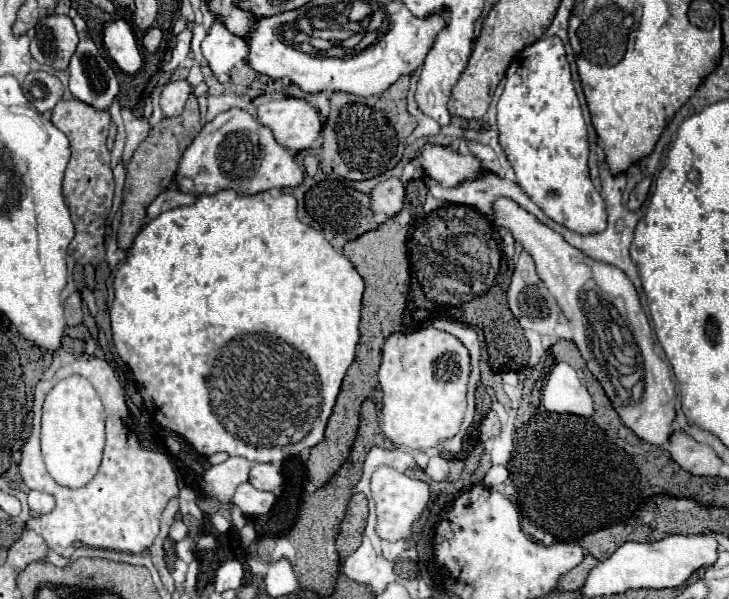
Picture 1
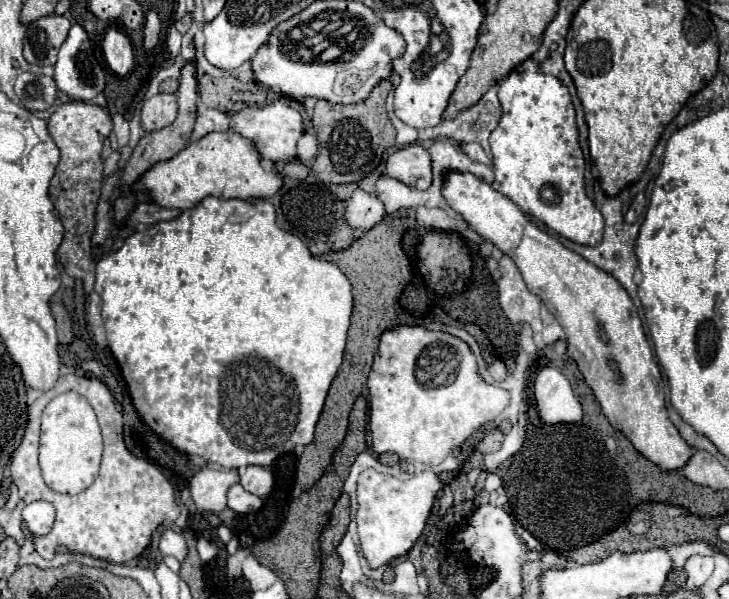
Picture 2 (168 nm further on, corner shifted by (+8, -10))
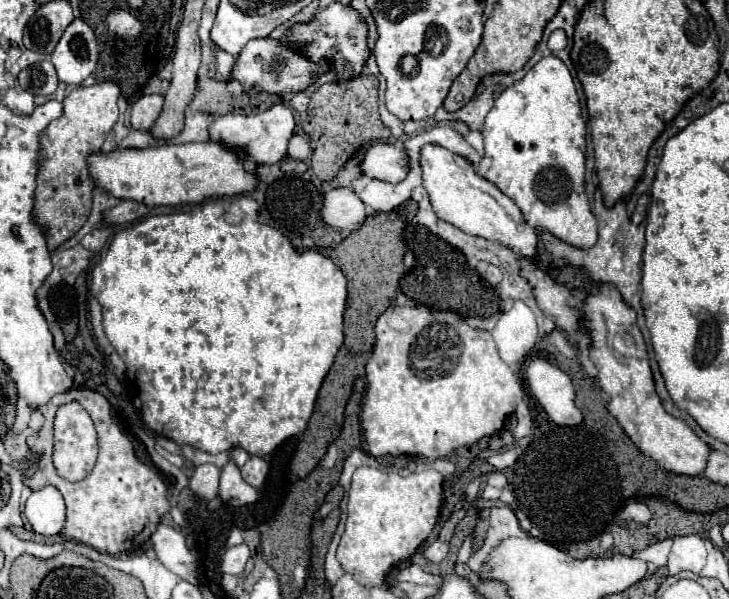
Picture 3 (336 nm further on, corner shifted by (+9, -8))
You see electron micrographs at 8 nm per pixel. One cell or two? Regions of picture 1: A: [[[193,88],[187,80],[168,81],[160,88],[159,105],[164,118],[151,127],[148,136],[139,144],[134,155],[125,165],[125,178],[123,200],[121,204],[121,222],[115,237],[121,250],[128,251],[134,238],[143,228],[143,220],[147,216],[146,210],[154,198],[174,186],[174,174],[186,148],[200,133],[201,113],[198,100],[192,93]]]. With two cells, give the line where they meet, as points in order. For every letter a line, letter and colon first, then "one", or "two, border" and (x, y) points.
A: two, border (191, 92), (185, 101), (183, 110), (178, 115), (164, 117)

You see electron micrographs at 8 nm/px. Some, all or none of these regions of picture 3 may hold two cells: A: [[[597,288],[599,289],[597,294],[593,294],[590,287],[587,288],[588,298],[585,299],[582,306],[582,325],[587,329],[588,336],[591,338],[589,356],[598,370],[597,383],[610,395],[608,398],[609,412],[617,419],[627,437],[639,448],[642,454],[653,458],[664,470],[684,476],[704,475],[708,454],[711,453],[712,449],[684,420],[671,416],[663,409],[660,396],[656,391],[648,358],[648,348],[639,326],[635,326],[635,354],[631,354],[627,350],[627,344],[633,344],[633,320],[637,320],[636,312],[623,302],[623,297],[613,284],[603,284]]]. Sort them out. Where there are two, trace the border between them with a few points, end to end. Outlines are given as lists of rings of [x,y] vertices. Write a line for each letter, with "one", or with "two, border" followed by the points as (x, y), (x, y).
A: one

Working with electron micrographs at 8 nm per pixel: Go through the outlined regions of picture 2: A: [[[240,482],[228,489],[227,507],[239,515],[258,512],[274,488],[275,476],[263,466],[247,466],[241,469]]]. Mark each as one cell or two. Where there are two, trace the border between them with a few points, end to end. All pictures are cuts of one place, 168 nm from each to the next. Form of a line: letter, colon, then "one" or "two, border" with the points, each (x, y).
A: two, border (238, 483), (247, 491), (265, 500)

